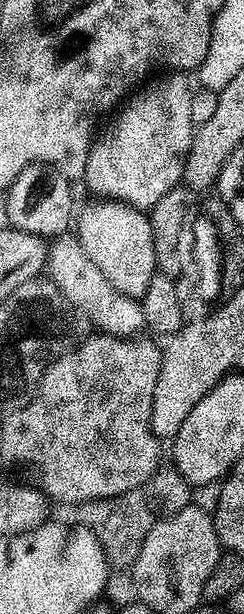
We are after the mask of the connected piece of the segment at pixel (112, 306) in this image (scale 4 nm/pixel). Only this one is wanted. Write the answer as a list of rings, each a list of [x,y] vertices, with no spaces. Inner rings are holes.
[[[66,233],[50,239],[45,274],[76,314],[86,321],[88,318],[98,333],[112,334],[118,338],[134,338],[144,333],[142,305],[136,299],[125,296],[125,292],[117,292],[117,288],[105,280],[105,272],[101,272],[101,268],[85,256],[85,248],[81,248],[78,237]]]

